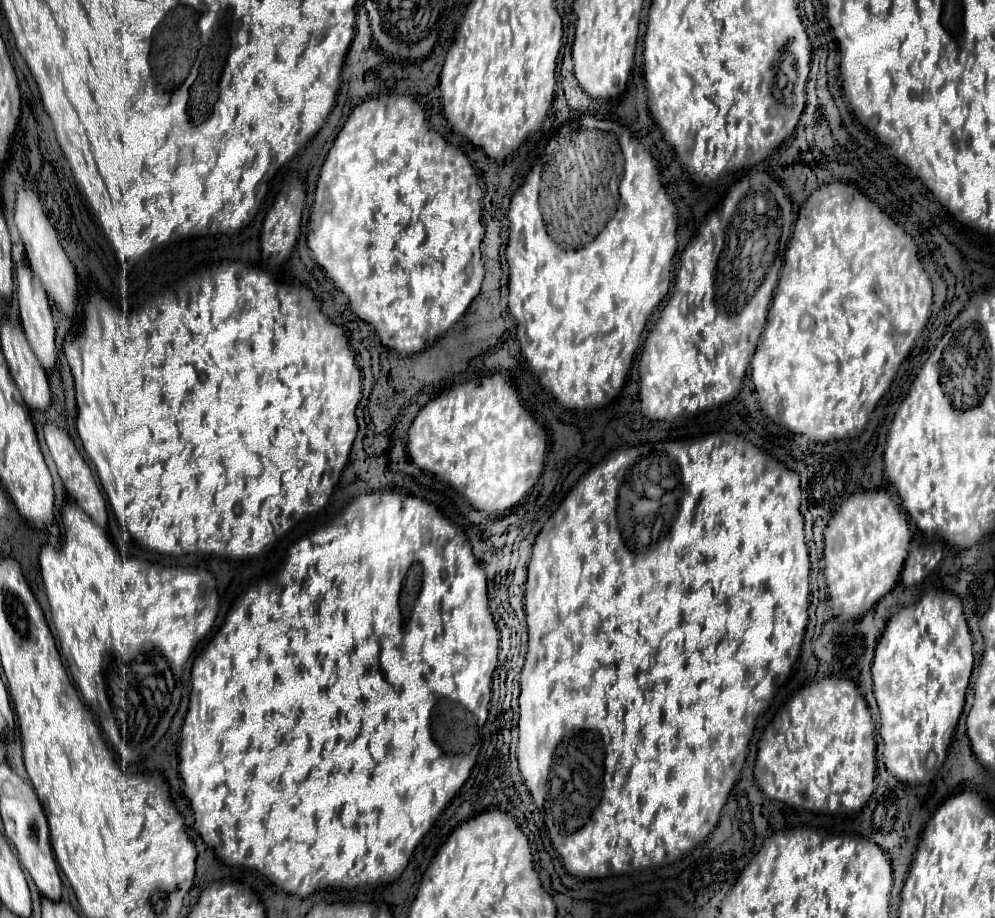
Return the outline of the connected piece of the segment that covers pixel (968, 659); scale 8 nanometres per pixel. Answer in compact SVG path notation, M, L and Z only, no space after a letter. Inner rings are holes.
M928 591L918 603L890 617L876 645L872 677L882 723L884 765L898 781L920 785L942 767L964 707L972 667L972 635L956 595Z

